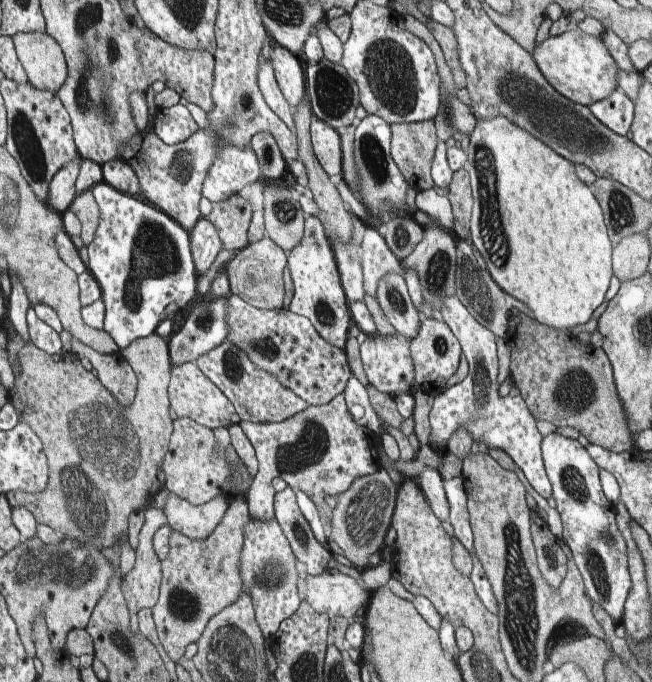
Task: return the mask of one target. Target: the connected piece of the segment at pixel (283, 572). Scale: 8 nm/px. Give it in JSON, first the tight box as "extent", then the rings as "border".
{"extent":[240,517,301,639],"border":[[[274,517],[268,522],[252,519],[246,522],[246,540],[240,552],[240,578],[244,578],[256,622],[265,639],[274,636],[282,622],[291,618],[301,607],[296,561],[297,556],[289,540]]]}

